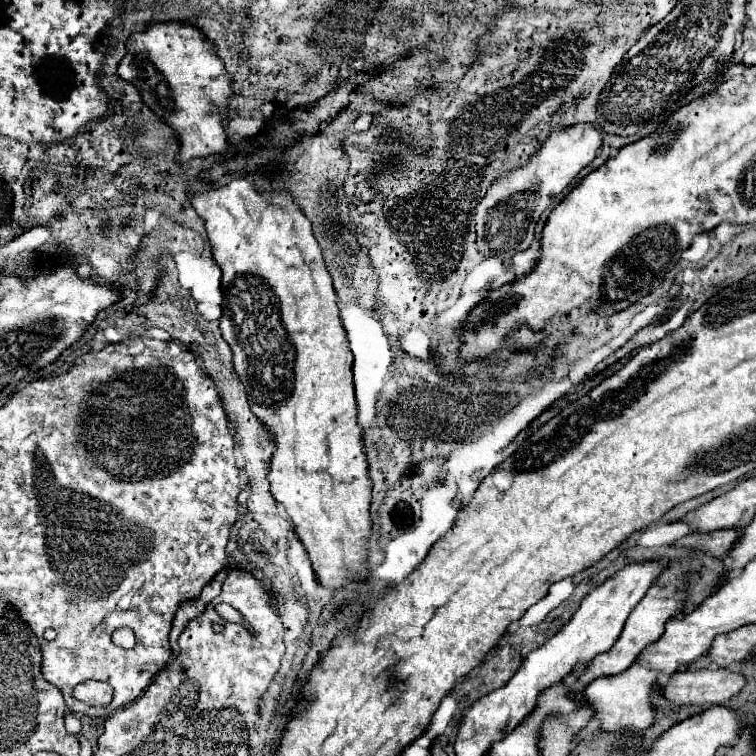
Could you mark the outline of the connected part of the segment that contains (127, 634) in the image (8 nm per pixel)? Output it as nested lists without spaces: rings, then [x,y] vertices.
[[[127,627],[116,629],[113,632],[112,640],[115,645],[124,649],[131,649],[136,644],[133,631]]]

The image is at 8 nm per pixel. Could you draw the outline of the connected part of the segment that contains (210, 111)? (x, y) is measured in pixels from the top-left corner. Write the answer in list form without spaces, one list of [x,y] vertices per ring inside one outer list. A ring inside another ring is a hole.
[[[149,21],[141,33],[133,33],[127,39],[127,53],[117,75],[135,85],[143,103],[179,135],[177,163],[229,151],[231,141],[225,123],[229,101],[235,97],[235,81],[219,59],[215,43],[203,31],[181,21]]]

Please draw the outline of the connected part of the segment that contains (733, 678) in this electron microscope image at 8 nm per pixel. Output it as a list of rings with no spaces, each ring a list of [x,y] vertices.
[[[731,669],[683,671],[669,677],[665,697],[679,705],[723,705],[745,685],[745,675]]]

